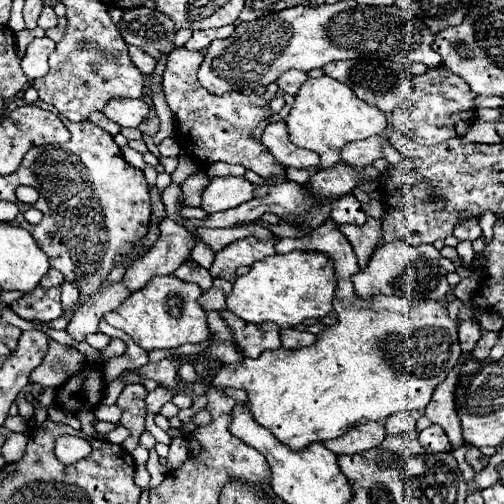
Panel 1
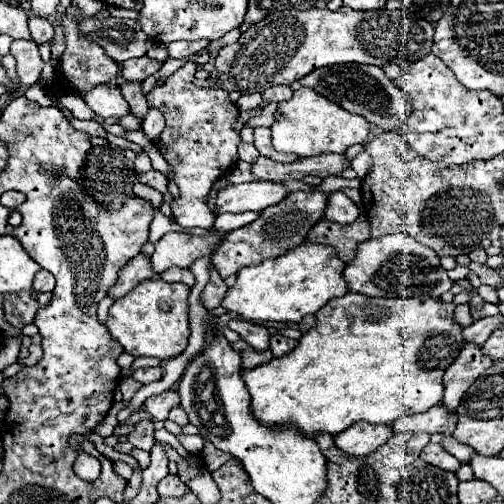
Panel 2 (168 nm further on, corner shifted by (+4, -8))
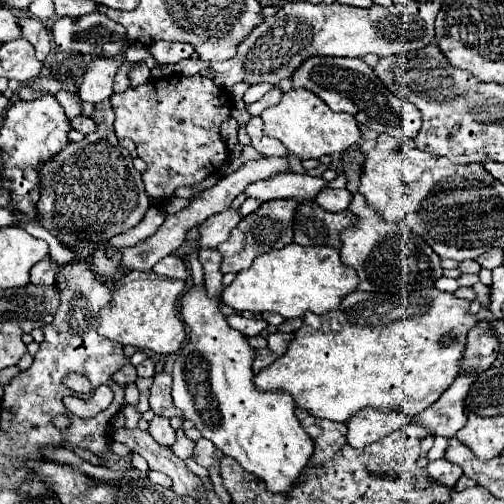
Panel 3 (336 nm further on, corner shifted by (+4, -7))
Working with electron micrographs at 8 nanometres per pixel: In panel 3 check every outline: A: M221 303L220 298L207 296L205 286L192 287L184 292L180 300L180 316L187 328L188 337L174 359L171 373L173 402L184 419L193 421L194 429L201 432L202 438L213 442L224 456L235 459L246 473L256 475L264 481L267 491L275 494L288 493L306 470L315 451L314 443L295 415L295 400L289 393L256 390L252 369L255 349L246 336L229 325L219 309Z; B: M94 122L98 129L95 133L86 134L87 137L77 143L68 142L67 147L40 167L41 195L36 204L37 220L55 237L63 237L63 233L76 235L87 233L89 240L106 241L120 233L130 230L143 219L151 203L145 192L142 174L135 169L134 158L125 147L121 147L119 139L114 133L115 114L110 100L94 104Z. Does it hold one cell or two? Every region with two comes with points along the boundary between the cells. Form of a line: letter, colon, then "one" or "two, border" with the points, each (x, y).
A: one
B: one

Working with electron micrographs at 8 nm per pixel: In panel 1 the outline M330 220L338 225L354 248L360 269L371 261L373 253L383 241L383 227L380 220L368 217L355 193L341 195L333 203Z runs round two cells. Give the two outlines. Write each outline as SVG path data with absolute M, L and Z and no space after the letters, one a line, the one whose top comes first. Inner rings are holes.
M355 193L341 195L333 203L330 220L333 220L338 226L344 224L362 226L367 221L367 213L359 202Z
M367 217L362 226L353 224L338 226L354 248L360 269L364 269L371 261L373 253L383 241L383 227L380 220Z

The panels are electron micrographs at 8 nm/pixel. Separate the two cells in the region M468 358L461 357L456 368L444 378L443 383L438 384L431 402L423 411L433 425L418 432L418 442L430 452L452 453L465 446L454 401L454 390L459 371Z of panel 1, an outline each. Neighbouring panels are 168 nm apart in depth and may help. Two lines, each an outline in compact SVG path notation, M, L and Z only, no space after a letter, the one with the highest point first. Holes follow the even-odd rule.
M461 357L456 368L453 368L447 375L447 378L444 378L443 383L438 384L438 388L435 388L434 394L431 397L431 402L429 402L423 411L424 415L433 424L440 426L445 431L445 435L448 436L450 442L450 453L465 446L461 423L454 401L454 390L459 371L468 358Z
M435 424L418 432L418 442L430 452L450 451L450 442L445 431Z

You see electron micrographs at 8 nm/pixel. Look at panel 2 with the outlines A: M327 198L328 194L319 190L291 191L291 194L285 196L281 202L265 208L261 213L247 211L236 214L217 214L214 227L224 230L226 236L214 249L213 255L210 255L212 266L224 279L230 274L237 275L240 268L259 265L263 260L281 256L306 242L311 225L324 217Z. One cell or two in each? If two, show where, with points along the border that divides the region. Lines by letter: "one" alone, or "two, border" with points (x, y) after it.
A: two, border (259, 213), (249, 223), (225, 233)

